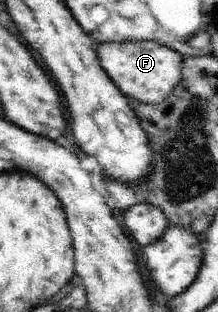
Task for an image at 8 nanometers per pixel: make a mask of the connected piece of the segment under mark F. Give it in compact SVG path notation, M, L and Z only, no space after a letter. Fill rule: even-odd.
M156 41L106 42L106 44L100 43L96 49L100 64L117 87L126 96L137 101L150 104L161 103L174 92L182 80L185 57L162 43Z

